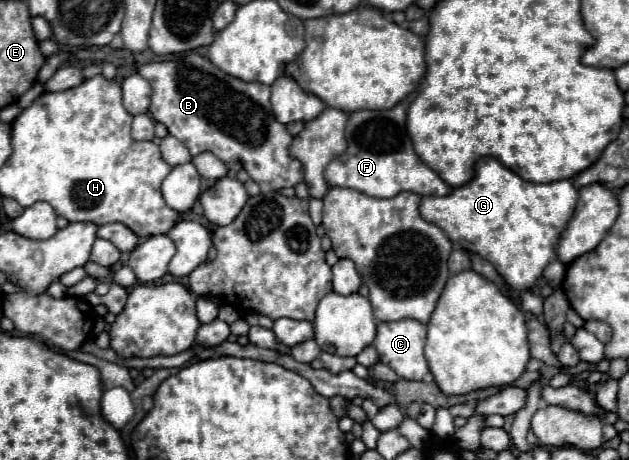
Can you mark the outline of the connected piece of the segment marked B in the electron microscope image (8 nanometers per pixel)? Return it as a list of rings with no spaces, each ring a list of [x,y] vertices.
[[[189,53],[177,61],[145,63],[139,67],[139,73],[153,85],[153,105],[149,113],[169,129],[169,135],[183,141],[193,157],[211,151],[223,163],[241,161],[251,179],[269,183],[273,191],[295,187],[303,181],[301,163],[289,155],[293,137],[285,125],[273,117],[269,85],[247,83],[221,73],[219,67],[199,53]]]

